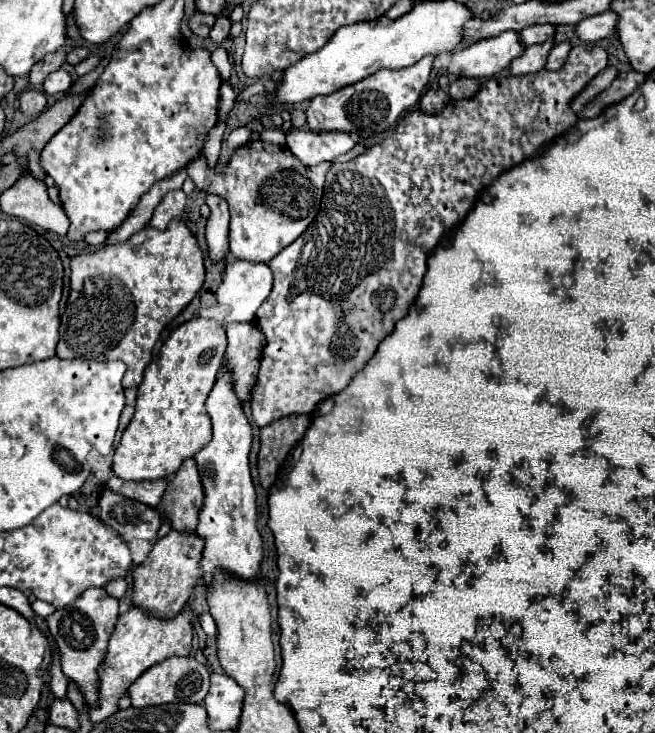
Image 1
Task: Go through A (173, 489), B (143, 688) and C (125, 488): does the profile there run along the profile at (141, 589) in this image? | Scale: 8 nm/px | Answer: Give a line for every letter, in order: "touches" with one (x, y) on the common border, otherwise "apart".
A: touches (182, 533)
B: apart
C: apart

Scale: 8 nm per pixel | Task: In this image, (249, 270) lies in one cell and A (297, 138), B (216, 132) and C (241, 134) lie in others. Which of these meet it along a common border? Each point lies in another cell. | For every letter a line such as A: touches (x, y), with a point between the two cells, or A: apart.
A: apart
B: apart
C: apart

